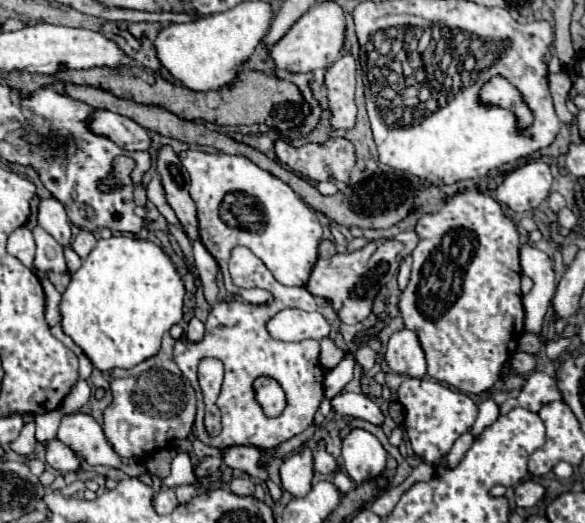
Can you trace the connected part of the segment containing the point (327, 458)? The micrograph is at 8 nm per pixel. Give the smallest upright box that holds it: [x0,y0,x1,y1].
[314,442,336,474]

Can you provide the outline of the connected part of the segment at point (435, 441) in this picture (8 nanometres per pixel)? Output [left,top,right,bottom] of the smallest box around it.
[398,378,478,462]

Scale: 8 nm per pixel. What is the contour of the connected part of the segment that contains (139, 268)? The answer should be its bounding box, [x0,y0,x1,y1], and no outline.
[60,236,184,370]

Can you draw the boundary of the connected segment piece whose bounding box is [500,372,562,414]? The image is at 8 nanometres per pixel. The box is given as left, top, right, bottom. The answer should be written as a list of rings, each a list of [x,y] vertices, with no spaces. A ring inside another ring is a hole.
[[[532,372],[524,384],[524,388],[520,390],[520,394],[516,398],[508,398],[502,402],[500,412],[506,414],[510,408],[520,406],[532,412],[538,412],[544,404],[550,404],[554,400],[560,400],[560,390],[556,388],[556,382],[552,376],[544,374],[544,372]]]

